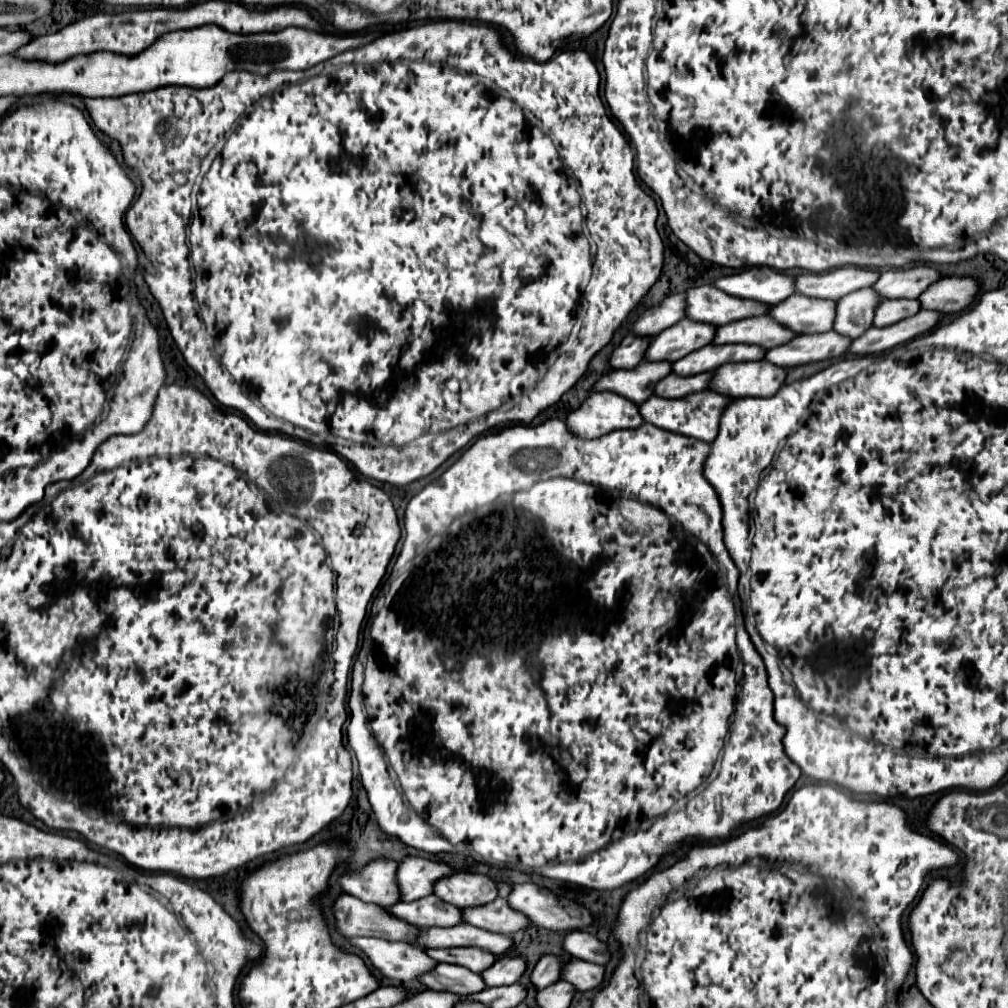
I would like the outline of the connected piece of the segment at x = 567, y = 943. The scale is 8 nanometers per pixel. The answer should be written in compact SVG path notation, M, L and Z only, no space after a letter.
M569 931L563 937L563 949L583 961L591 961L591 963L601 963L605 965L609 961L609 953L607 947L591 933L587 931Z

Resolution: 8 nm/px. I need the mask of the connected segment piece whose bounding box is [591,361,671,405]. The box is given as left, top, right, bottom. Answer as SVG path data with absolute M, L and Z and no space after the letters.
M641 361L635 369L615 369L593 383L591 393L611 391L627 397L633 403L641 403L653 395L653 385L671 373L671 363L667 361Z

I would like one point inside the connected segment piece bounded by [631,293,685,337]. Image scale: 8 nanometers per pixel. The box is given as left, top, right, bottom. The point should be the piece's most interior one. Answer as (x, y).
(653, 321)

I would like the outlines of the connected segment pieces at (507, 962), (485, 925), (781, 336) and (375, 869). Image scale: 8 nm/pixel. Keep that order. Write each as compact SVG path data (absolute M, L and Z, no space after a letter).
M507 957L495 961L489 969L481 973L487 987L499 987L499 985L513 985L521 979L525 973L525 961L523 957Z
M497 897L495 901L485 905L461 909L461 917L463 923L503 935L513 935L515 931L525 929L529 925L527 917L521 917L521 913L513 911L503 897Z
M759 315L759 317L747 317L717 327L711 345L745 343L745 345L759 345L763 349L773 349L791 339L793 339L793 331L785 329L773 319L769 321L769 317Z
M371 859L361 869L351 869L339 877L339 885L345 893L387 907L397 903L399 889L395 879L397 863L393 859Z

